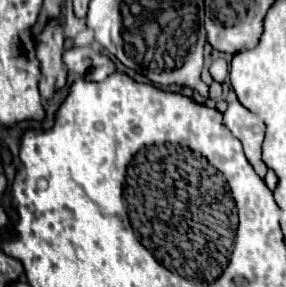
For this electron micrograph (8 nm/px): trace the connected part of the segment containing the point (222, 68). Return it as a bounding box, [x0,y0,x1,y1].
[209,59,229,84]

